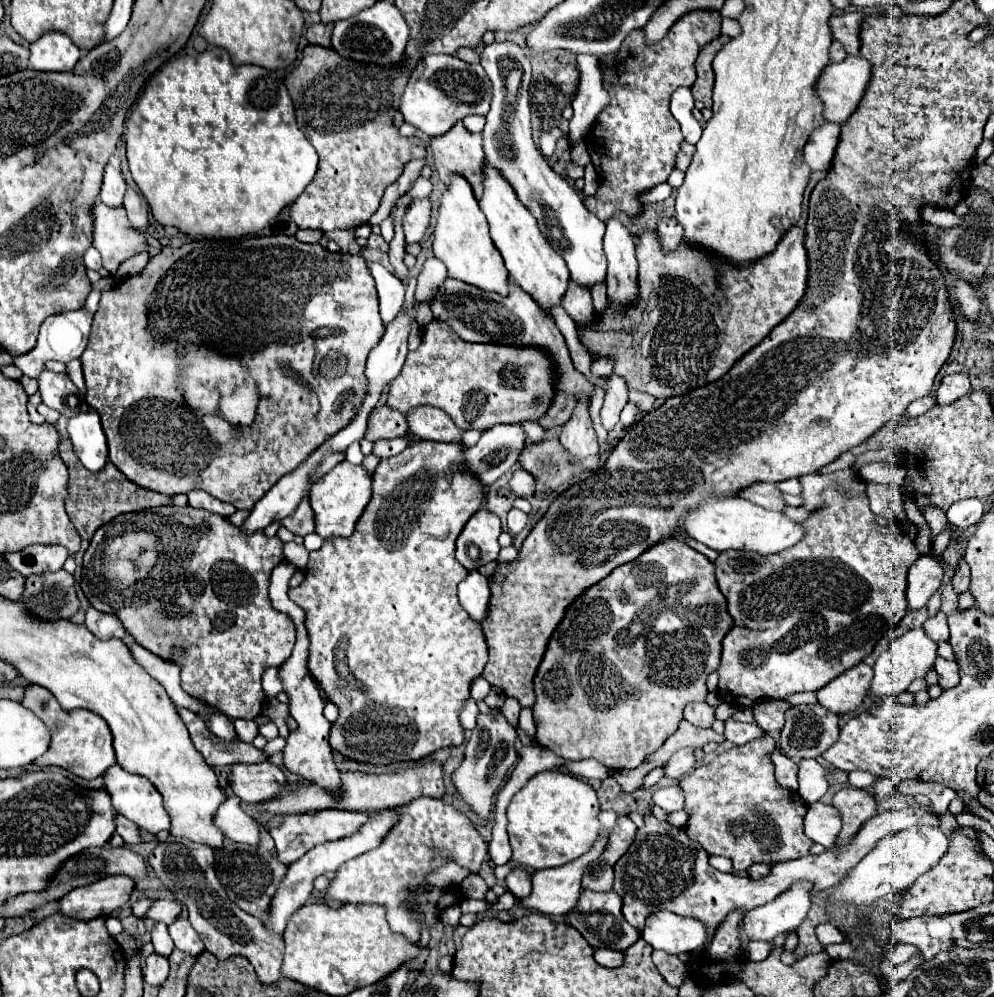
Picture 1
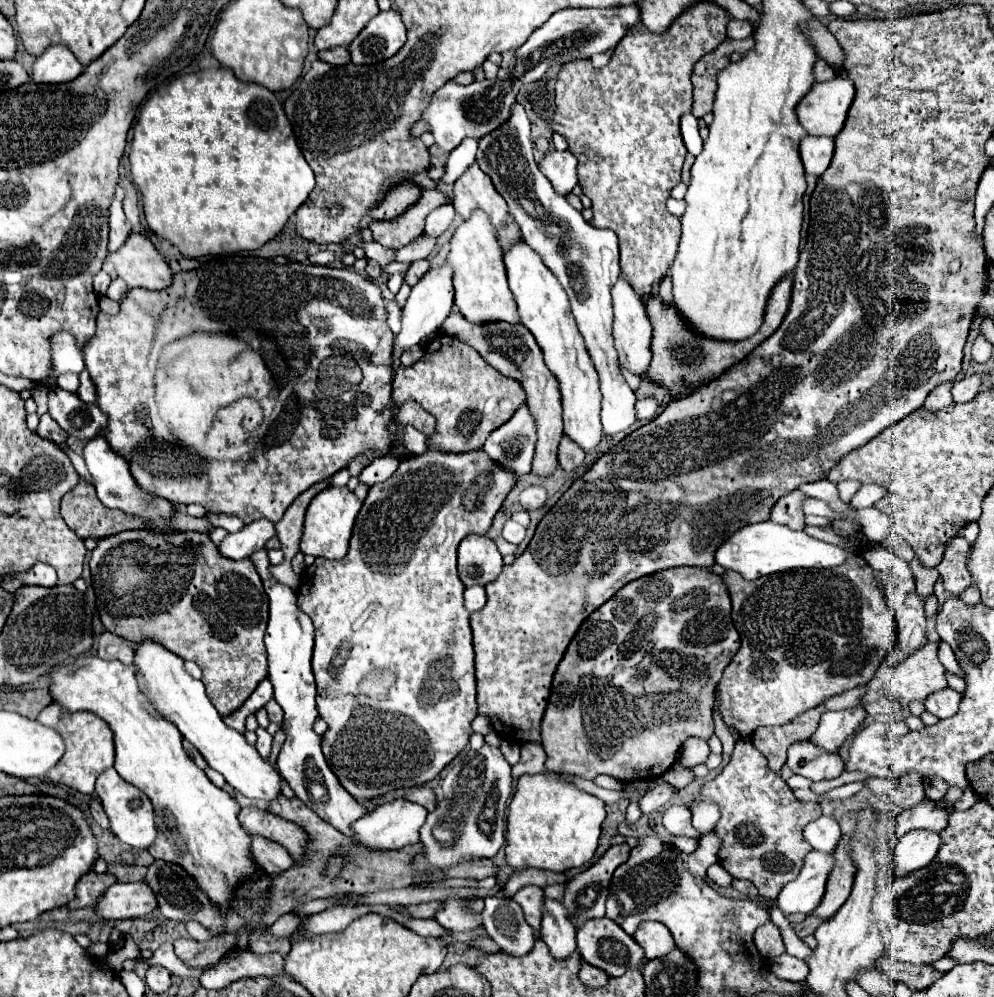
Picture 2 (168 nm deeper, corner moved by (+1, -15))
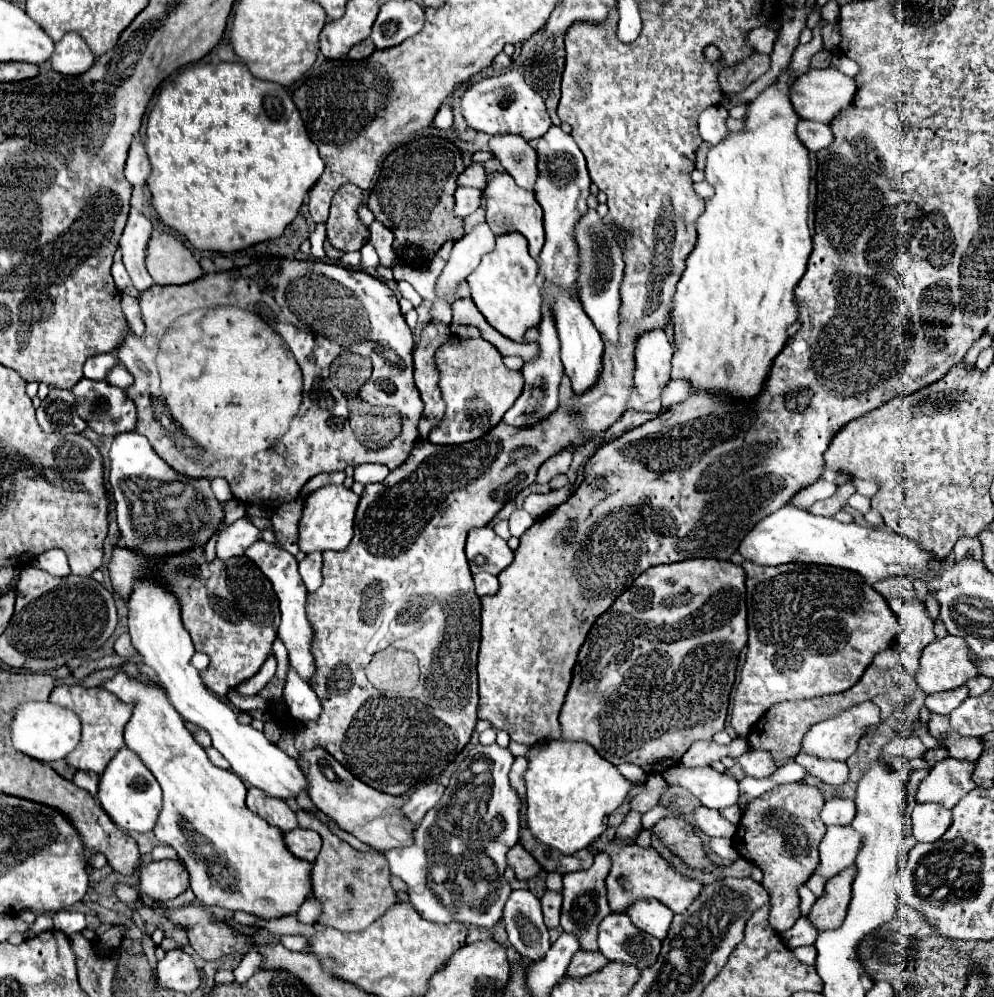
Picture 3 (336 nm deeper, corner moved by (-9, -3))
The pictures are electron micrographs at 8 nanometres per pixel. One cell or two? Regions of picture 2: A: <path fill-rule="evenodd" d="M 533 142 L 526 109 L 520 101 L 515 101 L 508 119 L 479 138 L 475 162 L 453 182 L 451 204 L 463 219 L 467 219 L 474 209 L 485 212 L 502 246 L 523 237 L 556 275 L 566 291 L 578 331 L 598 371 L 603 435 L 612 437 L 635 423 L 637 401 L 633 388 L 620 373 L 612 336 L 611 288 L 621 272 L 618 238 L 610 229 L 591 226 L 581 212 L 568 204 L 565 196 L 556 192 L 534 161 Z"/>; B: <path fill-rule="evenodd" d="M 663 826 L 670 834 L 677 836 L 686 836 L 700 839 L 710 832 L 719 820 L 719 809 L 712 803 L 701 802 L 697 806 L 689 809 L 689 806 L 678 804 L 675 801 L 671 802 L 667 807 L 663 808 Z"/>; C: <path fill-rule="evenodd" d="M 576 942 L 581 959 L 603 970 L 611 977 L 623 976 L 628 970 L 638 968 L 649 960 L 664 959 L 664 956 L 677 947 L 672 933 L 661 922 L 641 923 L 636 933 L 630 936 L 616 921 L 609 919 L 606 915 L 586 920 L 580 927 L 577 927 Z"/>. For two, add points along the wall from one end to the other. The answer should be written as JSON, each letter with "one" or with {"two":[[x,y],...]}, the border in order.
{"A":{"two":[[475,161],[490,178],[493,188],[505,202],[509,214],[522,236]]},"B":{"two":[[691,809],[691,825],[701,835]]},"C":{"two":[[633,936],[633,939],[643,949],[644,961]]}}

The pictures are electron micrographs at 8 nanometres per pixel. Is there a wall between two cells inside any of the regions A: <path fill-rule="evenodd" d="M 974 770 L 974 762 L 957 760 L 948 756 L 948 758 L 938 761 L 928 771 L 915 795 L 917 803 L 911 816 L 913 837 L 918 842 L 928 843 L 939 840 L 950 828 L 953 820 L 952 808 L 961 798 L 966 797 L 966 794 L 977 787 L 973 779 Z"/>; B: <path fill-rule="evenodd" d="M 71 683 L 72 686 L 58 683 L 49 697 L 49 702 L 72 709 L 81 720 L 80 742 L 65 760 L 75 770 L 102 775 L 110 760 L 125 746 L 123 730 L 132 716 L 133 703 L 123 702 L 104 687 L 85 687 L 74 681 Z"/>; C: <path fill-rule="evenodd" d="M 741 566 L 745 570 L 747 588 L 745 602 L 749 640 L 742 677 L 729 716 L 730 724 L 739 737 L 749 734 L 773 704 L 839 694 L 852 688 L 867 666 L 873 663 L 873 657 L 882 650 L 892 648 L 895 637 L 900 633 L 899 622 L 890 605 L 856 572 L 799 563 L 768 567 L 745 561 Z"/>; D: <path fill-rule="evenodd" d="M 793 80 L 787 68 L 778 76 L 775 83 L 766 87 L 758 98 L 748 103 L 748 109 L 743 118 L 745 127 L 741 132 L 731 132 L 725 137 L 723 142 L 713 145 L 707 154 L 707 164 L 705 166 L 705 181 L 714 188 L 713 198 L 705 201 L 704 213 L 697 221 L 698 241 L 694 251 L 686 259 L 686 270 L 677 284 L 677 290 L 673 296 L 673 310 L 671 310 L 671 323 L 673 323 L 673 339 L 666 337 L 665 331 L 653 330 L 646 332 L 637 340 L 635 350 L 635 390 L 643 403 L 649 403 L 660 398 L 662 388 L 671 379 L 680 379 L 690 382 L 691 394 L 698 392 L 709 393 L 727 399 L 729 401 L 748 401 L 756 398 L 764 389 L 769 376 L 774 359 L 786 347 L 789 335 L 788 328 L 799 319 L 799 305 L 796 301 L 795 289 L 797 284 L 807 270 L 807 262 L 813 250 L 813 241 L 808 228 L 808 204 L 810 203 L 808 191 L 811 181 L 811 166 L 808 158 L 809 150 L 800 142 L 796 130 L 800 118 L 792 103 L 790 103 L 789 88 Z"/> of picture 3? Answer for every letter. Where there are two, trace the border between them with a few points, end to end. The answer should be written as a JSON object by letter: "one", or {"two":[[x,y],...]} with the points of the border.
{"A":{"two":[[917,803],[934,801],[941,803],[951,811]]},"B":"one","C":"one","D":{"two":[[672,340],[670,359],[671,378]]}}

